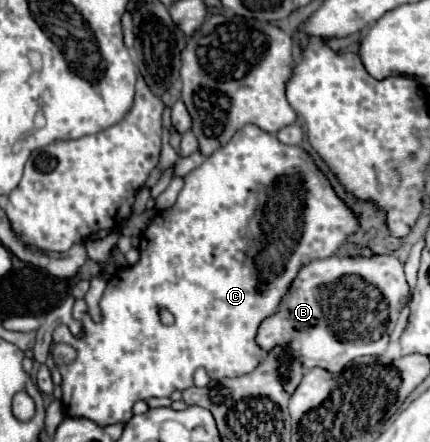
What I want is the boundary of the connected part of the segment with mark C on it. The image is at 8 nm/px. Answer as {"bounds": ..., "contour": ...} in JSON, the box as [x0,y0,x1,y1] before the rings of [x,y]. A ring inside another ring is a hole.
{"bounds":[54,126,358,426],"contour":[[[244,126],[232,136],[226,146],[206,156],[198,168],[184,176],[184,188],[178,194],[176,204],[170,210],[158,212],[142,232],[140,260],[134,266],[128,266],[122,272],[114,274],[106,284],[100,300],[100,322],[94,322],[90,318],[84,300],[76,300],[72,316],[84,322],[86,336],[82,340],[76,340],[64,324],[54,330],[54,342],[70,344],[78,352],[74,362],[60,368],[64,392],[62,404],[66,408],[66,414],[72,418],[88,418],[100,426],[116,422],[126,424],[132,418],[132,406],[138,400],[170,396],[174,390],[182,392],[190,388],[192,376],[200,366],[206,368],[212,380],[226,376],[234,378],[252,372],[266,354],[256,344],[260,322],[276,314],[280,308],[280,298],[288,292],[288,286],[294,282],[302,266],[320,258],[334,256],[338,248],[358,232],[358,228],[358,216],[344,204],[342,198],[338,198],[330,186],[330,180],[316,168],[314,158],[306,150],[300,146],[282,144],[274,134],[268,134],[258,126]],[[282,174],[302,176],[304,190],[300,190],[300,178],[280,178],[280,182],[272,186],[272,182]],[[260,194],[268,194],[266,202],[260,202]],[[250,218],[254,226],[248,230]],[[158,308],[166,308],[174,314],[172,326],[164,326],[160,322]]]}

